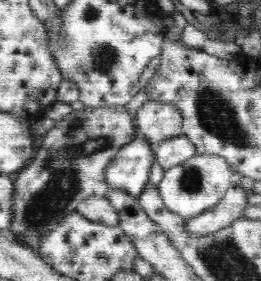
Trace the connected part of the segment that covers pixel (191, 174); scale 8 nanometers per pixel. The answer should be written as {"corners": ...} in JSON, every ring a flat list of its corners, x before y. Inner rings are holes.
{"corners":[[196,154,193,158,168,168,158,183,158,191,168,210,183,218,197,217,221,202,227,190,232,187,231,175,228,162,223,157]]}

